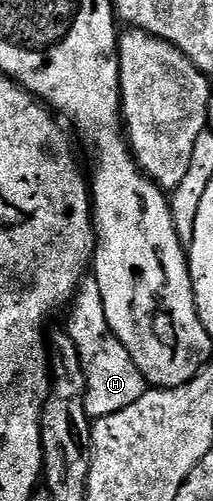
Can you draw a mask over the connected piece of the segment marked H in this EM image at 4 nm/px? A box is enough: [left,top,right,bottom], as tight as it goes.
[68,276,147,420]

